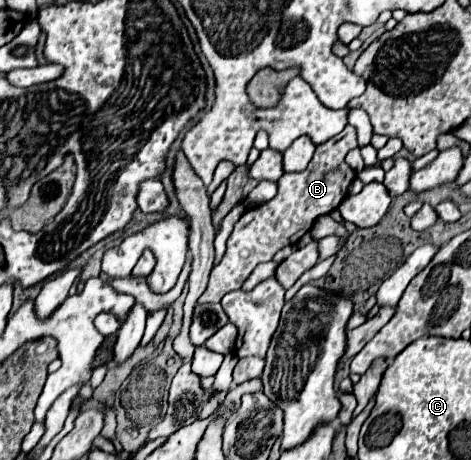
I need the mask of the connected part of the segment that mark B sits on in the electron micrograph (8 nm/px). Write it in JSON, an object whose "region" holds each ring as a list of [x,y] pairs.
{"region":[[[346,126],[340,134],[324,142],[322,146],[316,148],[312,162],[308,164],[306,170],[302,172],[286,172],[280,182],[278,182],[278,194],[254,208],[248,208],[242,218],[236,222],[228,242],[226,242],[226,252],[222,260],[214,266],[210,274],[208,288],[200,296],[202,302],[220,302],[224,294],[238,290],[242,282],[250,276],[250,272],[262,264],[274,258],[274,254],[290,244],[296,244],[304,232],[308,232],[314,224],[314,220],[322,214],[330,214],[338,204],[346,198],[346,190],[350,182],[354,180],[356,172],[344,162],[344,156],[348,150],[358,146],[356,138],[356,128]]]}

